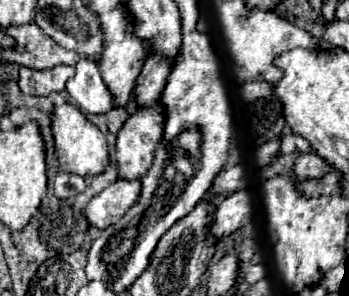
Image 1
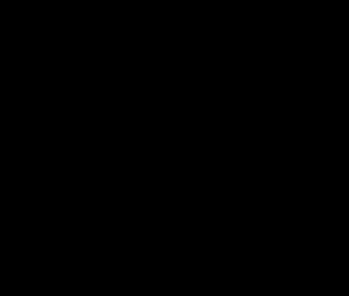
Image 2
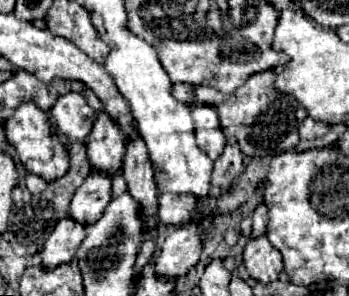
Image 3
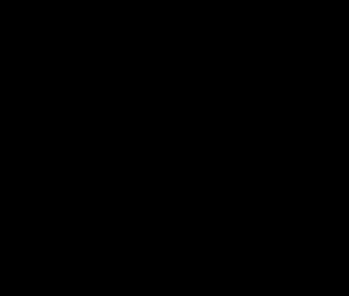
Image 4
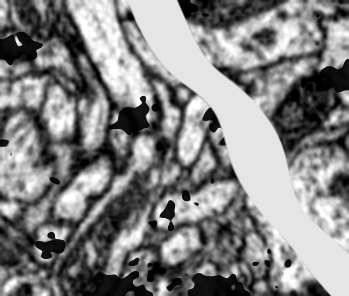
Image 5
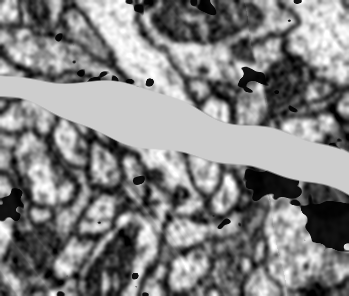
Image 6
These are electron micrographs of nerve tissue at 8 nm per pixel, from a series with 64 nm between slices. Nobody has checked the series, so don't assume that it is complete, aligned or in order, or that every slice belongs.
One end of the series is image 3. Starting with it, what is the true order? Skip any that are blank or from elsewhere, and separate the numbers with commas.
3, 6, 5, 1

